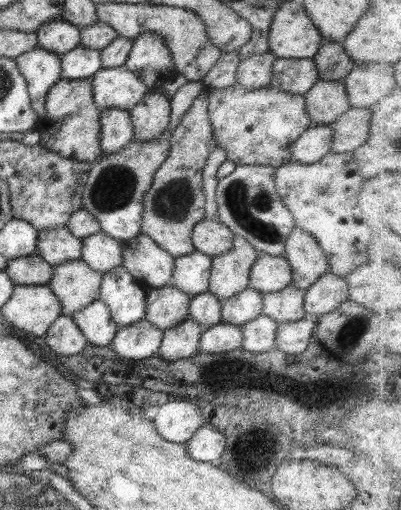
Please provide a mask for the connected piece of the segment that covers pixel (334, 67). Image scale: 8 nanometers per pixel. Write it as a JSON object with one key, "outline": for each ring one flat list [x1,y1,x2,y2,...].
{"outline":[[322,42,312,56,318,80,341,81,356,65,335,42]]}

